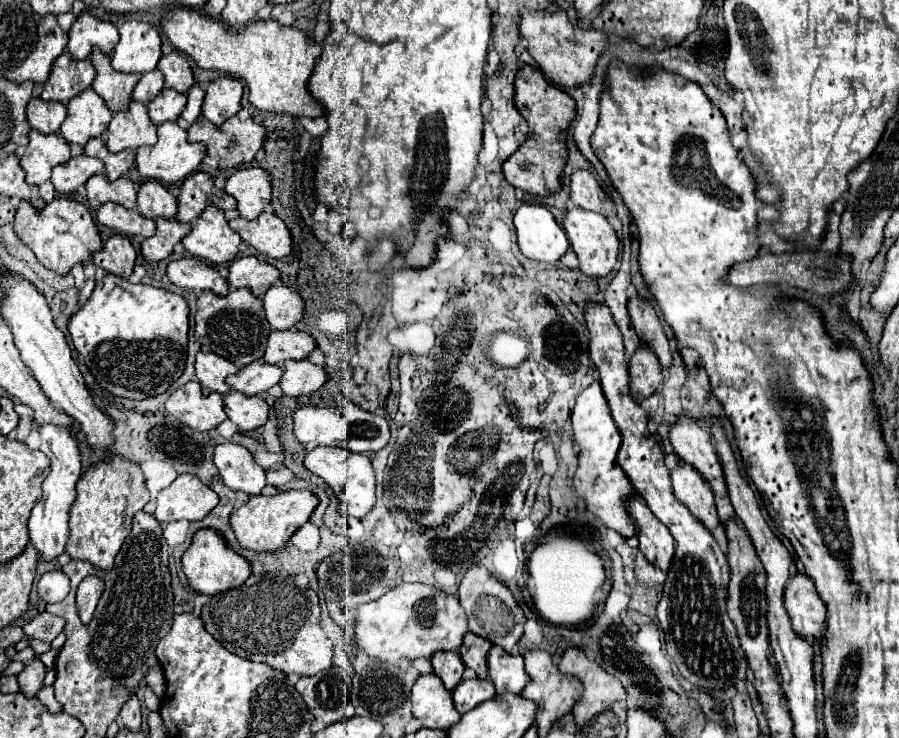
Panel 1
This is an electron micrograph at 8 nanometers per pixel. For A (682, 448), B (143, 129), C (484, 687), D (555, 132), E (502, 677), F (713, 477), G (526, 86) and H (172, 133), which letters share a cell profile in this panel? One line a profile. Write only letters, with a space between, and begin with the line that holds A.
A F
B
C
D G
E
H

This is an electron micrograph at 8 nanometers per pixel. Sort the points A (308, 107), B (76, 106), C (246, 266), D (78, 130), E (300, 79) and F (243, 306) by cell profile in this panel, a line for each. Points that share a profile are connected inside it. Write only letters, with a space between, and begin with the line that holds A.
A E
B D
C
F

